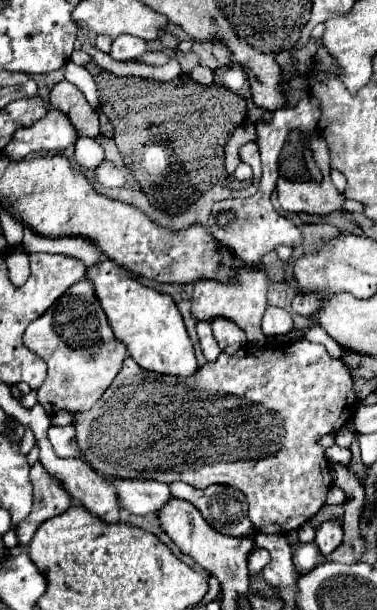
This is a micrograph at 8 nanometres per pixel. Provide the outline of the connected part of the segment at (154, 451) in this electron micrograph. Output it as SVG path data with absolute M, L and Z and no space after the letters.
M296 340L296 342L280 344L274 348L268 344L260 346L260 348L254 344L246 344L234 354L222 352L214 362L206 362L202 368L196 370L194 376L188 376L188 378L146 372L128 356L122 364L122 370L118 372L118 376L110 384L110 388L102 394L102 398L88 412L78 412L74 416L74 424L76 424L78 446L80 446L82 454L86 456L86 462L94 470L98 470L106 476L146 478L146 480L156 480L156 482L166 482L166 484L182 480L194 488L206 488L210 484L228 484L228 486L234 486L246 494L248 504L250 504L248 516L250 516L250 522L254 524L256 532L260 532L260 534L286 534L290 530L300 528L304 522L308 522L324 506L326 494L328 494L330 484L332 484L332 476L330 476L330 466L324 458L324 448L316 444L316 438L320 438L324 434L332 434L332 430L338 432L346 422L350 422L354 418L356 406L358 406L358 400L356 400L356 394L352 390L352 376L344 368L344 364L340 360L332 358L322 344L312 344L308 340Z

